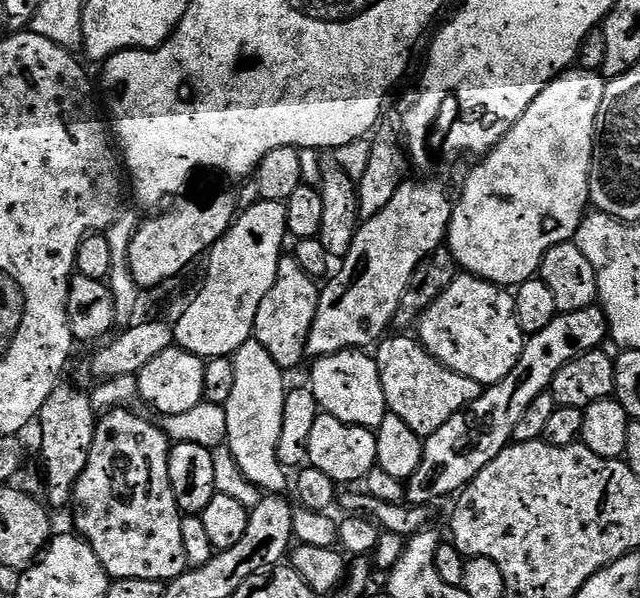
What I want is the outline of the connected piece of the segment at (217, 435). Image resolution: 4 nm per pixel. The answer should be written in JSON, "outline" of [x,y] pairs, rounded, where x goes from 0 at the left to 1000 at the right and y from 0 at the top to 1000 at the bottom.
{"outline":[[[317,671],[288,692],[250,697],[248,711],[266,737],[320,746],[322,751],[333,756],[334,809],[341,828],[366,833],[389,853],[406,841],[411,831],[409,821],[381,798],[369,769],[366,769],[366,763],[363,763],[363,756],[352,744],[356,719],[353,689],[347,677]]]}

